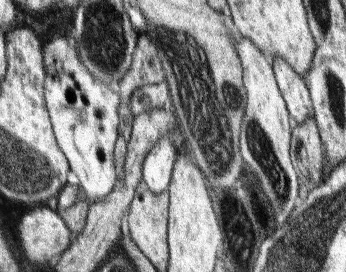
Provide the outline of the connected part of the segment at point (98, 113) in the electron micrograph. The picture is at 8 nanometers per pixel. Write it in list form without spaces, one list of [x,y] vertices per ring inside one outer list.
[[[51,34],[51,39],[42,45],[42,56],[46,71],[44,98],[58,146],[79,178],[81,196],[93,203],[107,197],[118,179],[114,147],[121,121],[120,95],[115,87],[99,81],[88,71],[66,36]]]

